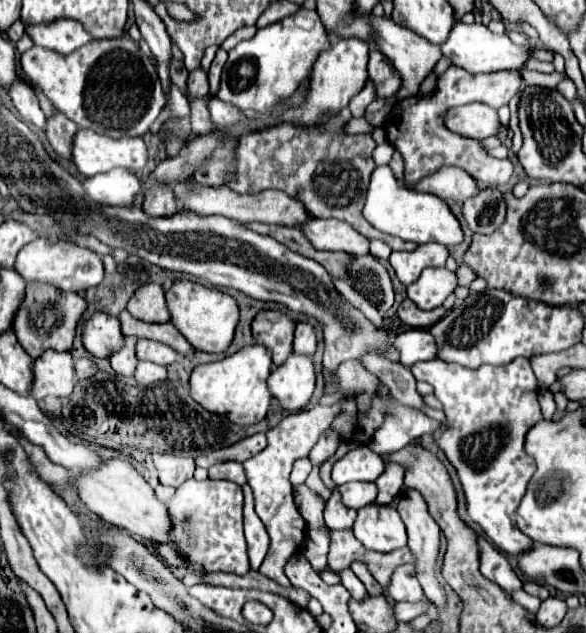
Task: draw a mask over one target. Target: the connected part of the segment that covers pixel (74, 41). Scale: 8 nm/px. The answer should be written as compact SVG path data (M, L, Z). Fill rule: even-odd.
M65 18L55 20L51 24L27 26L27 34L37 46L43 46L61 54L69 54L79 46L87 44L89 40L93 40L91 34L83 28L83 24L79 24L77 20L65 20Z

